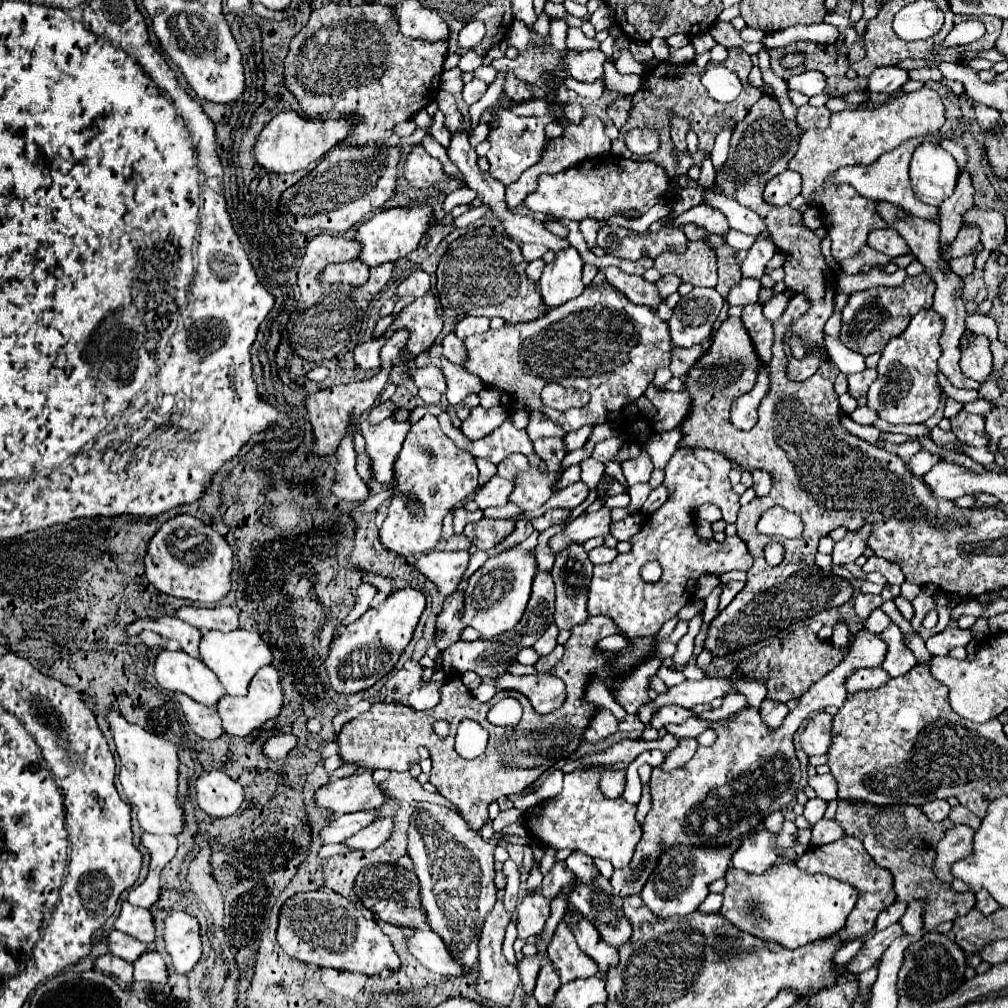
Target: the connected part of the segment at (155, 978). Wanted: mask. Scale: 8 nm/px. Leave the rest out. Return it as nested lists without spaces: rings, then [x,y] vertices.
[[[147,951],[137,961],[133,961],[133,979],[137,983],[141,981],[165,983],[167,971],[165,971],[165,961],[161,959],[161,955],[157,951]]]

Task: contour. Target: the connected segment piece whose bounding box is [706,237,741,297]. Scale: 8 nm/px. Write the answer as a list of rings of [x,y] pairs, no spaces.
[[[706,238],[707,244],[713,251],[715,251],[715,255],[719,261],[717,261],[717,265],[719,265],[719,283],[717,283],[717,291],[725,297],[727,295],[727,291],[729,291],[729,287],[731,287],[731,283],[737,283],[739,279],[741,279],[741,273],[739,273],[739,267],[737,267],[737,263],[735,263],[735,249],[729,247],[729,245],[723,245],[720,247],[715,247],[710,244],[709,238]]]

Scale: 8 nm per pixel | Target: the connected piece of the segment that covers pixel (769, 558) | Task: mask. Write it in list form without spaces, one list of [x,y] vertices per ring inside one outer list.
[[[769,543],[765,546],[764,555],[767,563],[777,566],[783,559],[783,545],[781,543]]]

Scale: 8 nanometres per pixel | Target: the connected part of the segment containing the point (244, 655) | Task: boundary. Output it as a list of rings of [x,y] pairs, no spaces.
[[[233,629],[229,633],[223,631],[205,631],[199,643],[199,653],[203,663],[219,677],[223,683],[227,695],[247,695],[247,685],[253,679],[253,675],[271,663],[271,651],[263,643],[263,639],[257,633],[245,631],[245,629]]]

